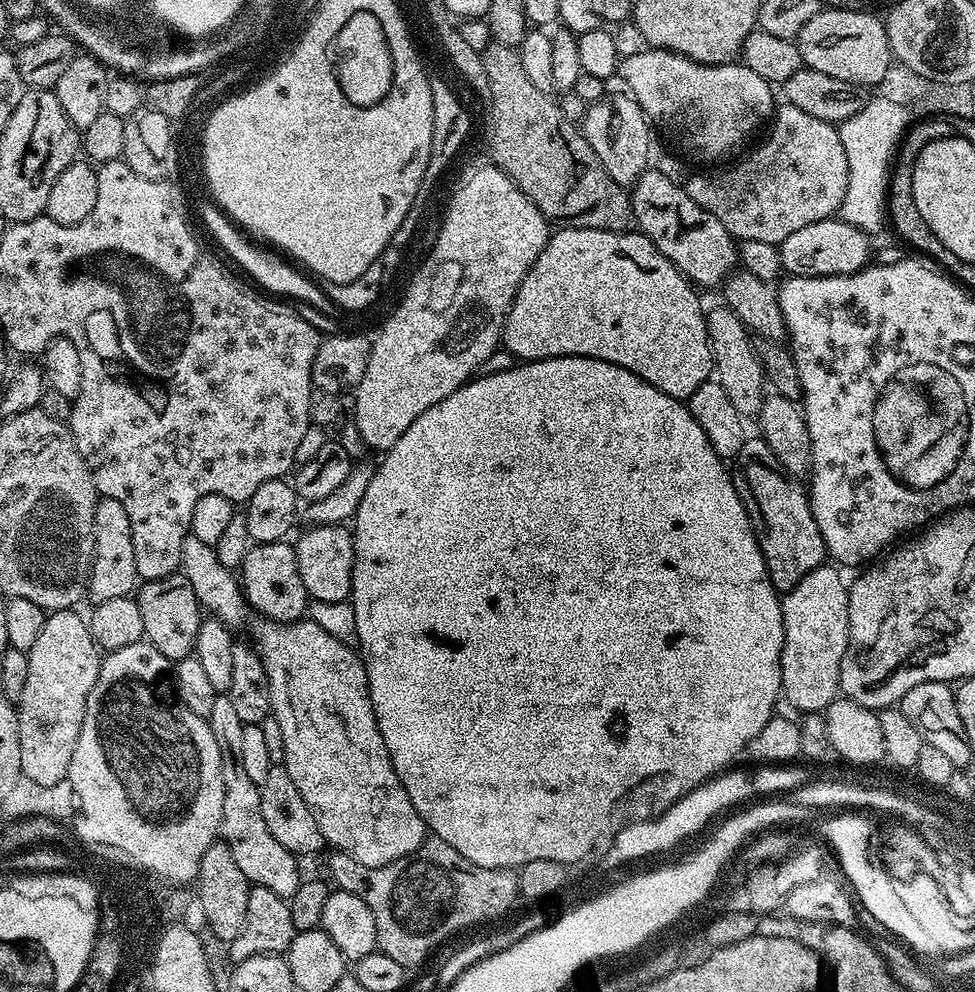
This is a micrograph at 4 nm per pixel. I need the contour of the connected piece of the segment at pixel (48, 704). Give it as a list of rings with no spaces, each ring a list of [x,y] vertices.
[[[70,608],[47,613],[34,646],[27,651],[30,666],[16,709],[20,770],[26,778],[43,786],[58,786],[68,778],[86,702],[100,673],[101,649],[90,634],[87,619],[78,613]]]

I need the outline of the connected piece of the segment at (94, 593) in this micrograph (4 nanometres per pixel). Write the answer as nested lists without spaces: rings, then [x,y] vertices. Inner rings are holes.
[[[100,498],[94,510],[94,554],[92,569],[88,571],[87,595],[93,605],[110,602],[110,598],[132,596],[138,588],[134,566],[134,534],[130,530],[130,517],[126,509],[114,498]]]

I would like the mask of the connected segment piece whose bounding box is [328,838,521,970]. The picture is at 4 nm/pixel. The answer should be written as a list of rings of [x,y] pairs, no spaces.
[[[435,838],[425,839],[424,844],[406,858],[398,858],[398,862],[377,868],[362,866],[362,862],[350,858],[350,854],[345,852],[333,851],[331,855],[328,860],[328,872],[333,880],[331,883],[339,891],[358,894],[358,898],[370,906],[374,914],[374,926],[378,930],[377,949],[390,954],[390,958],[394,958],[394,962],[406,970],[418,967],[443,940],[450,939],[455,932],[506,915],[512,903],[521,895],[518,876],[513,869],[474,866],[474,862],[462,858],[454,846]]]

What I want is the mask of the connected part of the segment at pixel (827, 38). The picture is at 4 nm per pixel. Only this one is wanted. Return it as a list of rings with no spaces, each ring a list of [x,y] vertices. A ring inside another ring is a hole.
[[[829,6],[814,14],[814,18],[802,26],[798,37],[803,67],[830,74],[830,78],[842,78],[842,82],[851,84],[880,84],[893,66],[894,57],[885,21],[864,11]]]

